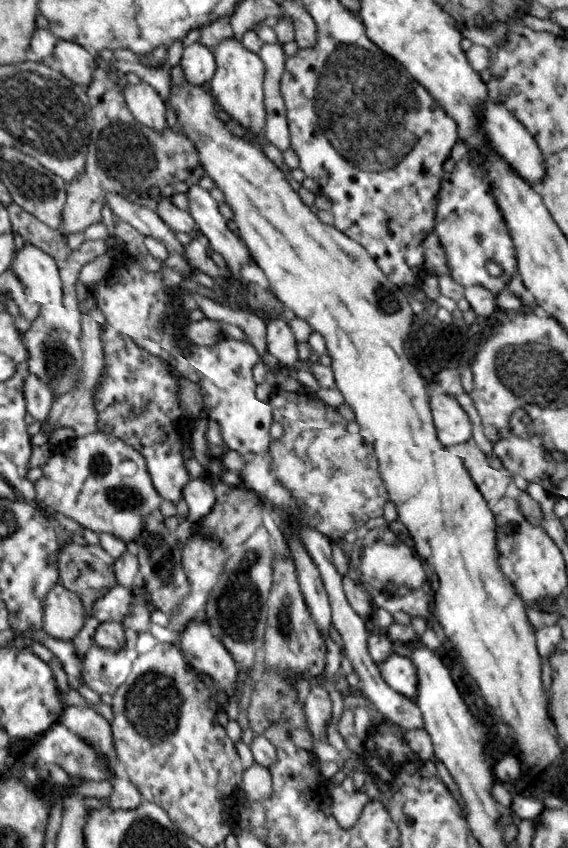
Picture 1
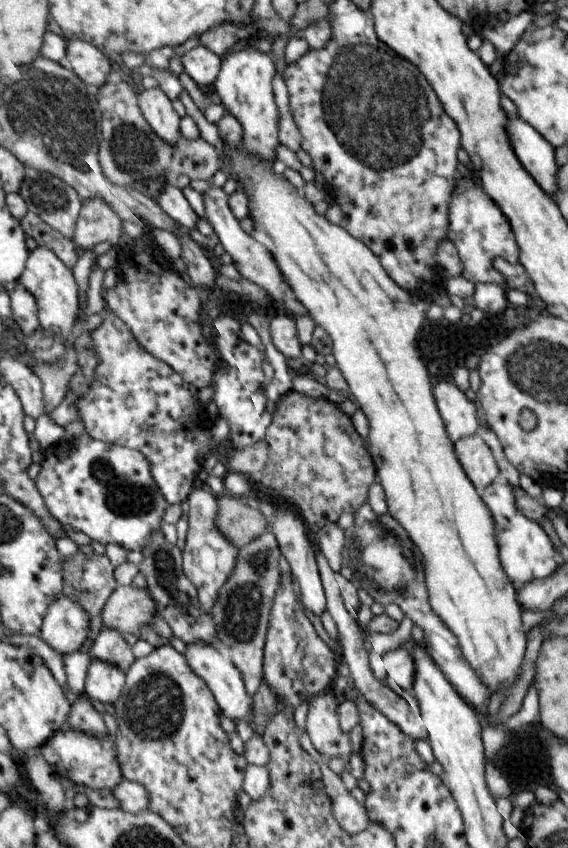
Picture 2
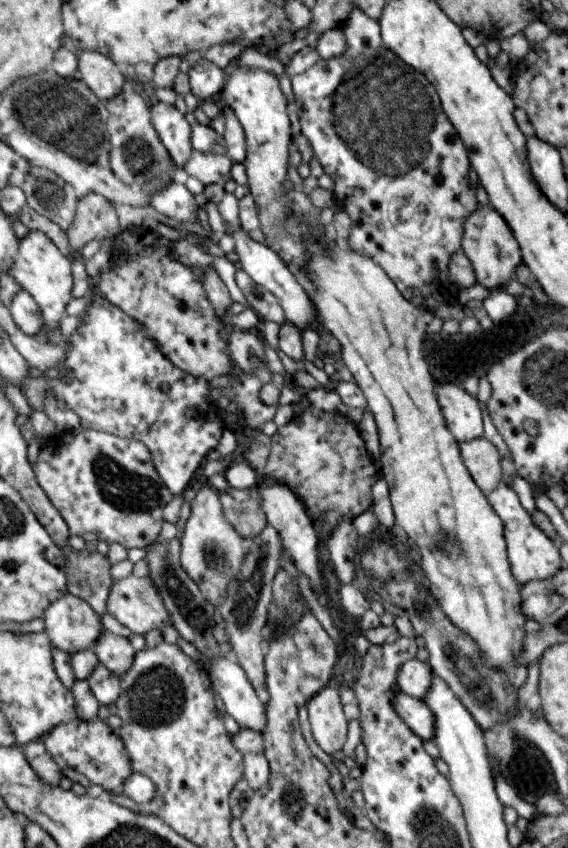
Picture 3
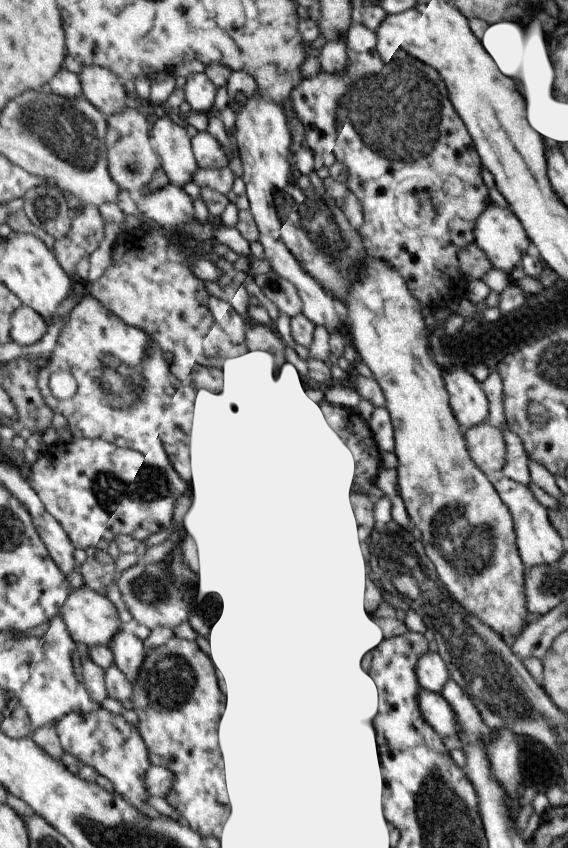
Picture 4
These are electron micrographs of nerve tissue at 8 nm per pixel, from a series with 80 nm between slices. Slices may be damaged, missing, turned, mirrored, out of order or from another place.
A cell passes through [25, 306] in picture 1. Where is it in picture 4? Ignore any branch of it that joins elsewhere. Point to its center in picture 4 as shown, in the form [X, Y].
[27, 327]

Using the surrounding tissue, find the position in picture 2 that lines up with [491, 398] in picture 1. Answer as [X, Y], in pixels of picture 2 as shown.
[495, 394]

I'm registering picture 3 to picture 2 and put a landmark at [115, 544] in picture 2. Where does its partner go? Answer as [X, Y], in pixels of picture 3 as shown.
[111, 537]

